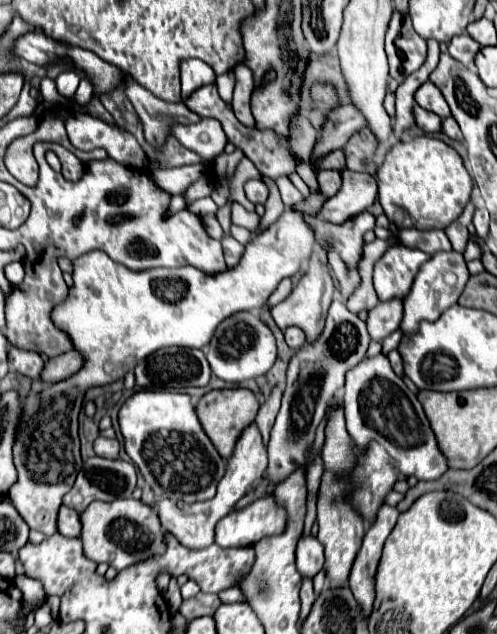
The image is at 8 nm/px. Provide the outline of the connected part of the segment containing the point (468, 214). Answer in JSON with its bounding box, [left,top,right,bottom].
[444,201,476,253]

